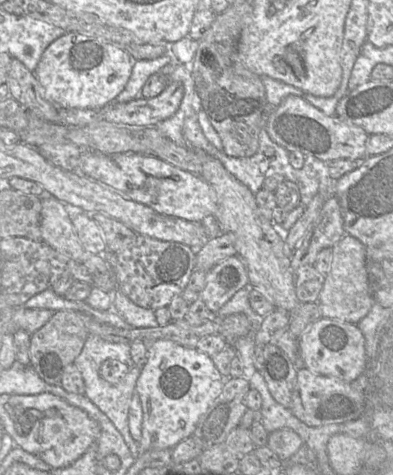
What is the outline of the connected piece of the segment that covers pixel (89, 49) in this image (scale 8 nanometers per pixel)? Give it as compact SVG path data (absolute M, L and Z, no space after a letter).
M66 32L45 49L33 73L45 96L59 108L99 109L112 103L125 88L134 61L108 40Z

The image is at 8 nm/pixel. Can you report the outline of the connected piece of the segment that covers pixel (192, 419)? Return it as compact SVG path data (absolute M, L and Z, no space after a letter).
M169 340L142 341L142 342L148 342L148 358L146 363L142 366L140 375L136 382L136 394L139 396L143 411L142 437L139 442L140 447L143 452L152 449L172 449L182 440L193 436L193 433L200 419L207 412L207 410L215 401L215 399L221 394L226 378L218 371L211 357L209 357L205 353L198 351L196 348L184 347Z

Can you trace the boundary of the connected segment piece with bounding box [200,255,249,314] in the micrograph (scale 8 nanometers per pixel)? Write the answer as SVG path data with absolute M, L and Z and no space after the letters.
M230 256L207 272L206 284L200 298L213 313L227 303L240 289L249 285L244 261L238 256Z

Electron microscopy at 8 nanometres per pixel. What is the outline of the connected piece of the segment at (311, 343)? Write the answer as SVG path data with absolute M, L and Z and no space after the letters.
M321 317L305 329L298 339L298 345L300 358L313 373L353 382L365 371L365 338L356 324Z

